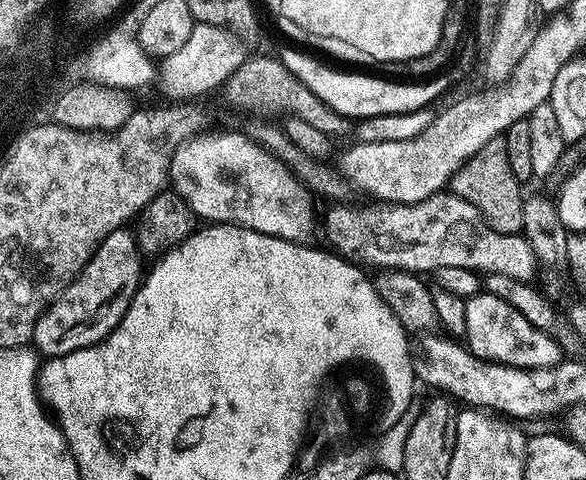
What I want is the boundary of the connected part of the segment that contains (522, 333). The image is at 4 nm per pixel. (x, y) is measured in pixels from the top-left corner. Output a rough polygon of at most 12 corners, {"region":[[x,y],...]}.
{"region":[[465,300],[463,343],[477,359],[553,369],[563,352],[507,301]]}

